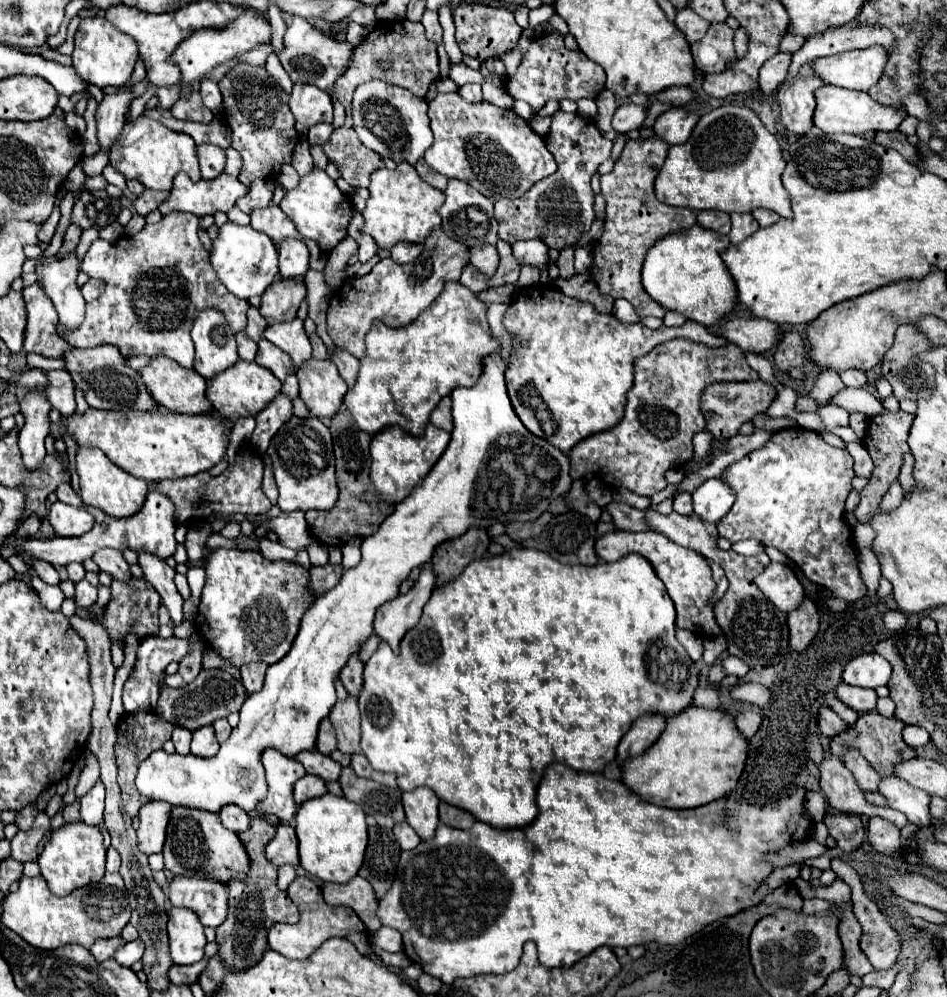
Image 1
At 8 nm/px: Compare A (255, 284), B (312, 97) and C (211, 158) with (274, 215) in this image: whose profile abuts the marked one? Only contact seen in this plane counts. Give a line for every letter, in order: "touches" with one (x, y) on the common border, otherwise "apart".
A: touches (263, 232)
B: apart
C: apart

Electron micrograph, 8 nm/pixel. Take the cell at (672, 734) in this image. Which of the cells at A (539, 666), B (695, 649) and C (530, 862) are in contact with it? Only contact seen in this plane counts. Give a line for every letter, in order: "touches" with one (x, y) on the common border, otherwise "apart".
A: touches (679, 711)
B: apart
C: touches (666, 806)

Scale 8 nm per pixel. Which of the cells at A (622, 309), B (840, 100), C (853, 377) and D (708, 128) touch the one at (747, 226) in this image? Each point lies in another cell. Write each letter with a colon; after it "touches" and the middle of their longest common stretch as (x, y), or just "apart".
A: apart
B: apart
C: apart
D: touches (740, 212)

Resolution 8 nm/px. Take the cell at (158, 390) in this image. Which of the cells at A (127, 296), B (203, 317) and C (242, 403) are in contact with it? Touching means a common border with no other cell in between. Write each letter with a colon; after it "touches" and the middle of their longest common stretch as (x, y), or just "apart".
A: touches (173, 360)
B: touches (199, 373)
C: touches (206, 396)

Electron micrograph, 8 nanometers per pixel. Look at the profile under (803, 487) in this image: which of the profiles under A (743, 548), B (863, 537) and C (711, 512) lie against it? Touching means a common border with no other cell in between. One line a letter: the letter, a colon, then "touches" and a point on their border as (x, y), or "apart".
A: touches (750, 538)
B: touches (853, 540)
C: touches (733, 501)

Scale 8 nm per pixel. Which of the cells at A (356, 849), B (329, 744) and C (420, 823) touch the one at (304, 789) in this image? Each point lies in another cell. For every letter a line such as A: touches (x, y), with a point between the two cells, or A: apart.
A: touches (311, 798)
B: apart
C: apart

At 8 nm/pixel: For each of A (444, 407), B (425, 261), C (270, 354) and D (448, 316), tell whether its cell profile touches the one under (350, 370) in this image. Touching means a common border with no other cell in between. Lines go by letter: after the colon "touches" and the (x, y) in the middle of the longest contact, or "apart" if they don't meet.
A: apart
B: touches (348, 351)
C: apart
D: touches (357, 374)

